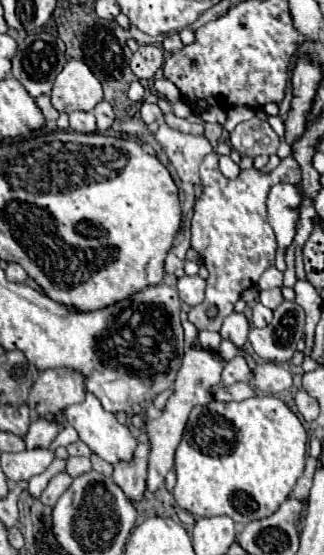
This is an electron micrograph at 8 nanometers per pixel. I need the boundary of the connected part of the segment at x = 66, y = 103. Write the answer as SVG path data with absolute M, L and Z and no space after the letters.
M68 60L52 86L52 104L58 112L90 112L102 100L102 86L82 60Z

